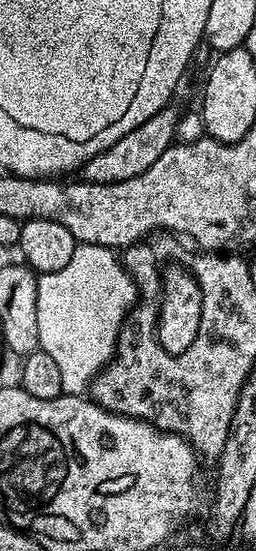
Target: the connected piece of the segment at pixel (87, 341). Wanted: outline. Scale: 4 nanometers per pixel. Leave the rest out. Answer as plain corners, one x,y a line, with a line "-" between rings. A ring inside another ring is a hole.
77,243
74,250
74,258
70,258
69,264
62,266
62,270
57,272
45,272
37,279
36,285
38,286
38,338
40,339
39,351
50,354
50,358
54,358
55,364
58,366
58,371
62,373
62,386
64,392
69,397
81,395
91,385
92,381
96,379
96,375
110,361
116,354
116,340
120,336
120,329
125,327
126,317
131,313
132,309
137,307
138,304
138,289
136,281
133,280
131,271
125,268
121,257
117,255
111,248
104,248
101,244
81,244

